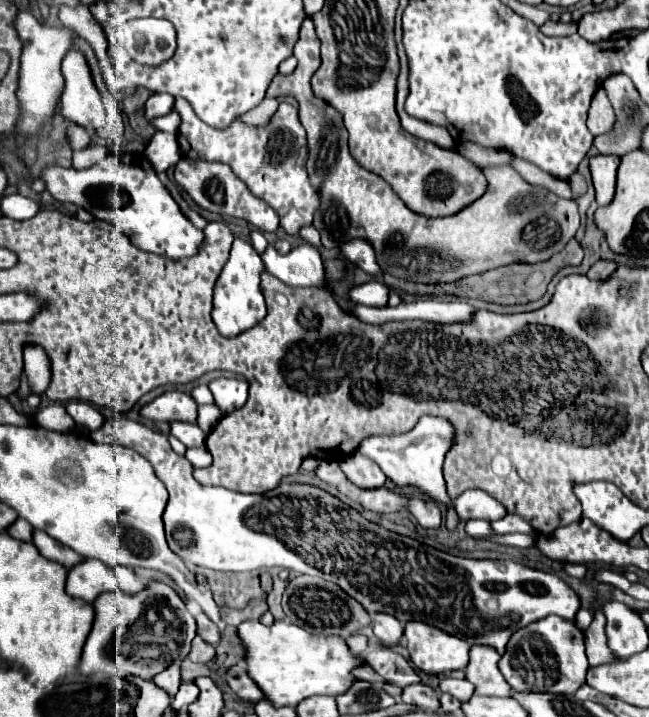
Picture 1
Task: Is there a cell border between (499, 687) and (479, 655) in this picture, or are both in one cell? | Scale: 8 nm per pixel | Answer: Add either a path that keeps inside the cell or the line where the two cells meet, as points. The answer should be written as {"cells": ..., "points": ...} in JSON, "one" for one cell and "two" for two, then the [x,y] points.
{"cells":"one","points":[[487,657]]}

